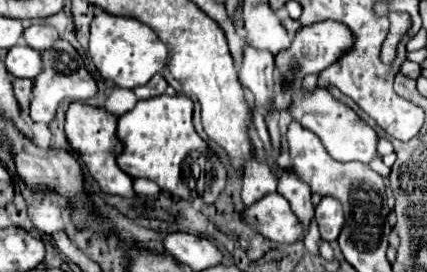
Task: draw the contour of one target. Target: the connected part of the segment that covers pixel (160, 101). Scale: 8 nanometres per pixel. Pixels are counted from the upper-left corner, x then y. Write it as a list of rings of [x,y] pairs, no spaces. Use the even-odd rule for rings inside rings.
[[[159,95],[159,97],[153,97],[149,101],[137,101],[137,105],[131,111],[127,111],[125,115],[119,117],[117,135],[123,141],[125,151],[117,157],[117,163],[133,179],[145,177],[145,179],[155,181],[161,187],[161,191],[167,191],[167,193],[171,193],[175,197],[189,199],[189,201],[193,201],[195,197],[201,197],[207,205],[211,205],[223,193],[223,189],[227,185],[227,169],[225,169],[221,159],[205,157],[209,147],[197,135],[191,119],[193,119],[193,101],[189,97],[185,97],[185,95],[173,95],[173,97]]]

